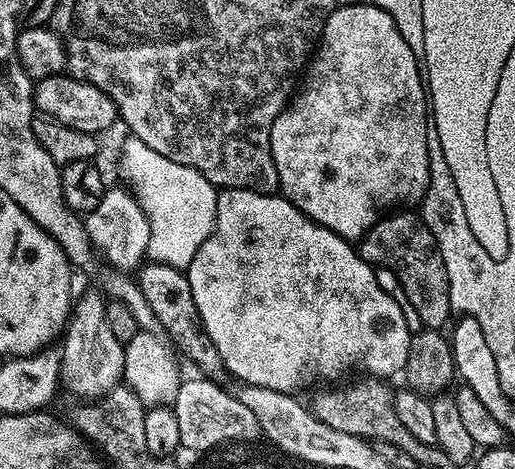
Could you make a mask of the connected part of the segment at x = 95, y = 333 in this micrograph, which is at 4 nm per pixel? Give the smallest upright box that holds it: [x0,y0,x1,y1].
[60,293,125,398]

